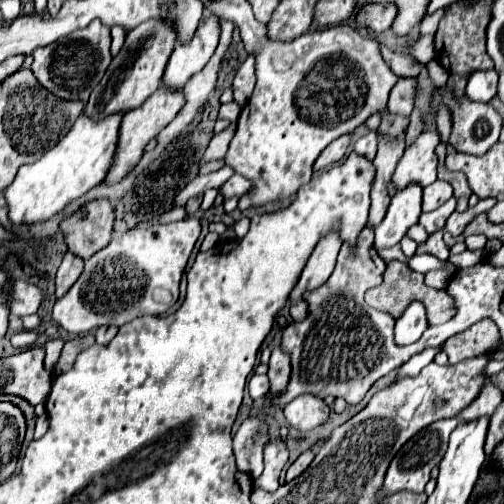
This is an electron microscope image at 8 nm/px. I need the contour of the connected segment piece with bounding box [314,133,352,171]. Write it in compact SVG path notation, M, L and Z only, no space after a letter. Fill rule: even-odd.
M348 133L348 135L338 137L336 141L332 141L332 143L320 153L320 157L316 159L314 169L318 171L318 169L324 169L324 167L328 167L328 165L338 163L338 161L346 155L346 149L348 149L348 145L350 145L350 137L352 137L352 135Z

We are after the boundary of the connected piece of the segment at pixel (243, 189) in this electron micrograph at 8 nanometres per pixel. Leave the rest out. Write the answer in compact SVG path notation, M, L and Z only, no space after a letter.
M234 173L234 175L226 181L226 185L222 185L222 193L224 193L224 199L230 199L230 197L234 197L234 195L242 197L242 195L248 195L252 187L254 187L252 181L248 181L246 177Z

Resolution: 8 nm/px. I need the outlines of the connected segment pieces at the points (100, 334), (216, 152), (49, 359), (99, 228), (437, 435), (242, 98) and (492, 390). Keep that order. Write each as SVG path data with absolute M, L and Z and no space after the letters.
M102 325L96 331L96 343L98 345L106 345L106 343L110 343L114 339L116 333L118 333L118 327L114 327L114 325Z
M232 123L226 131L216 133L216 135L212 137L208 149L206 149L206 157L202 159L202 163L210 161L210 159L220 159L220 157L224 157L226 151L228 151L230 141L232 141L232 137L234 137L234 133L236 133L236 125L234 125L234 123Z
M56 337L56 339L48 339L46 341L46 359L44 359L44 365L46 365L46 369L52 373L52 369L54 369L54 365L56 365L56 361L58 361L58 357L60 357L60 351L62 351L62 345L64 345L64 341L60 339L60 337Z
M96 199L74 211L70 217L64 217L60 231L68 249L82 259L102 249L112 239L114 227L114 207L108 199Z
M452 417L452 419L440 419L440 421L434 421L432 425L424 427L418 435L414 435L404 447L402 451L392 459L390 467L388 467L388 473L386 473L386 479L384 479L384 487L382 487L382 493L384 495L392 495L392 493L398 493L398 491L414 491L414 493L422 493L426 483L430 481L430 471L442 461L444 453L446 453L446 447L448 447L448 437L450 433L456 429L458 425L458 417Z
M248 57L242 67L238 69L234 81L232 81L232 91L234 91L234 101L240 105L246 105L246 101L250 99L252 91L254 91L254 57Z
M488 379L488 381L484 383L484 387L480 389L478 397L476 397L466 409L462 409L462 411L458 413L458 417L464 419L464 421L472 421L474 417L492 415L494 409L500 405L500 401L502 401L502 391Z

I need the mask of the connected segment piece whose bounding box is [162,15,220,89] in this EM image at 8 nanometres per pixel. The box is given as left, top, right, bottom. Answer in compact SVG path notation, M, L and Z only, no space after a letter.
M206 15L188 43L176 43L176 49L172 51L168 67L164 71L162 83L170 89L182 89L186 81L208 63L208 59L216 51L218 37L220 19L216 15Z

